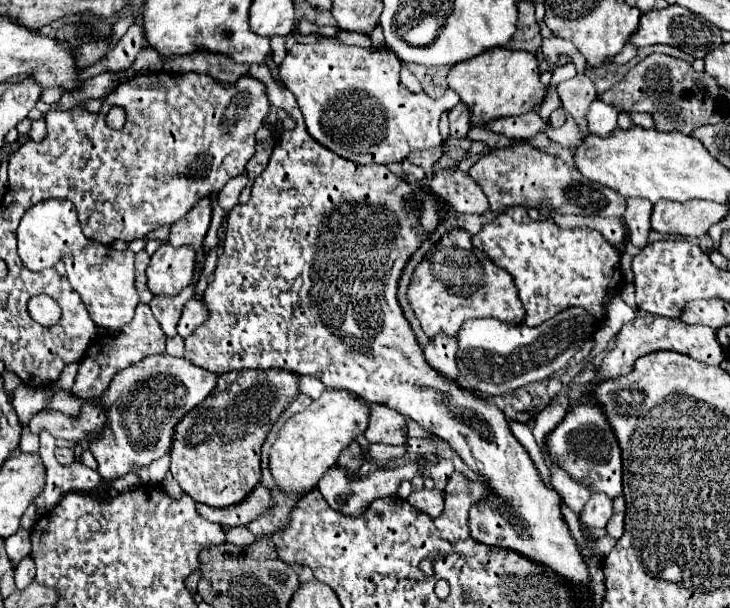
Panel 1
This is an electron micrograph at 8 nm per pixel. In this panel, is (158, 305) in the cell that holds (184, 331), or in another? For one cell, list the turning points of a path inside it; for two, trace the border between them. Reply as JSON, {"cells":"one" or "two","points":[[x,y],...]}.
{"cells":"two","points":[[177,334],[178,321],[180,320],[182,311],[184,310],[184,305],[186,305],[188,301],[191,301],[193,299],[193,296],[195,295]]}

